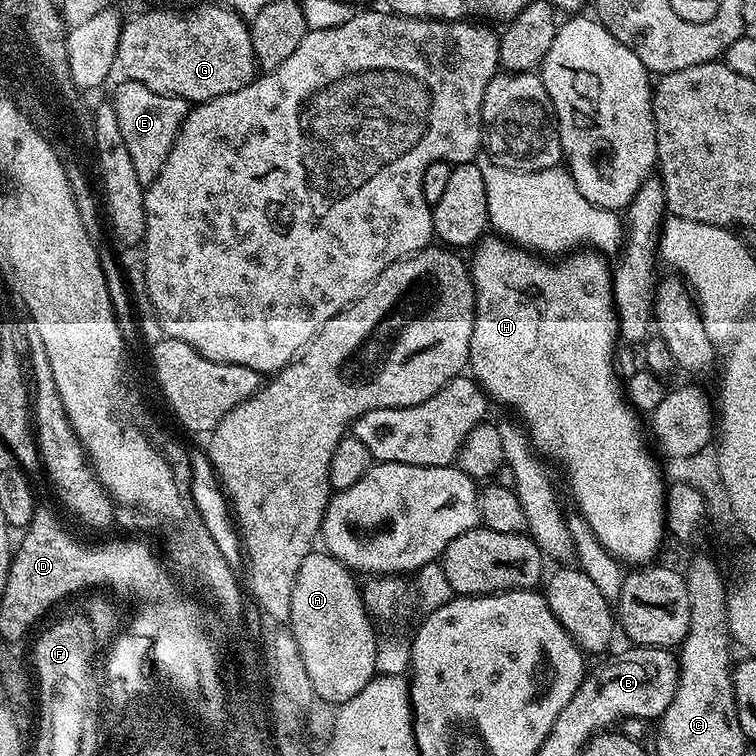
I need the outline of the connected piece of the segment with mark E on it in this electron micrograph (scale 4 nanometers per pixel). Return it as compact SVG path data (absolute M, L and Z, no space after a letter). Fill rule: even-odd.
M124 80L110 96L110 102L118 118L118 130L122 130L122 139L126 141L126 150L130 150L130 158L134 162L134 171L138 174L138 182L145 186L154 182L170 154L176 141L178 130L190 111L189 101L177 96L163 96L154 90L146 90L133 80Z

